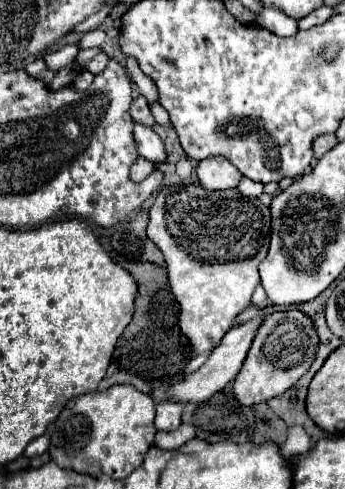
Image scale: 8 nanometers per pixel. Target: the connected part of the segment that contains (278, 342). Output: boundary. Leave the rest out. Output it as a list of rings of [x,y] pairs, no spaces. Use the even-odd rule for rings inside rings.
[[[298,309],[268,313],[258,327],[240,373],[234,379],[236,399],[242,405],[256,405],[282,395],[310,369],[316,353],[318,333],[314,321],[306,313]]]

